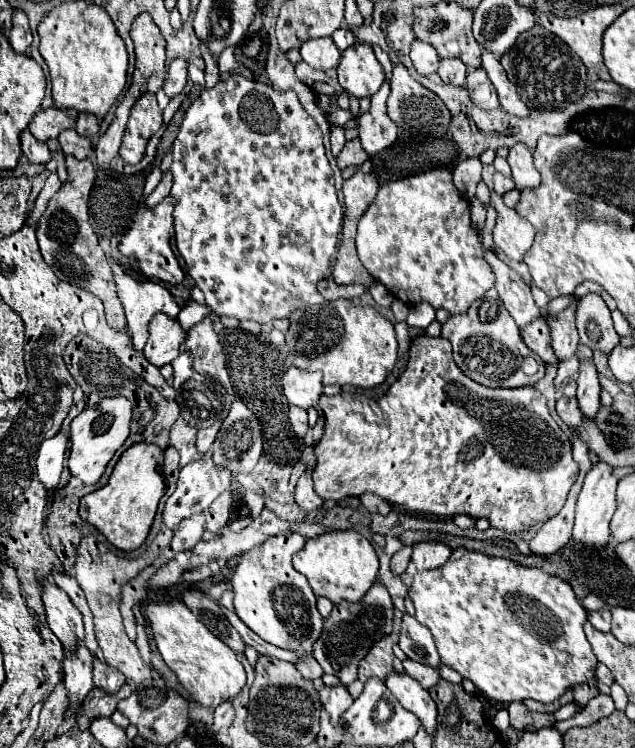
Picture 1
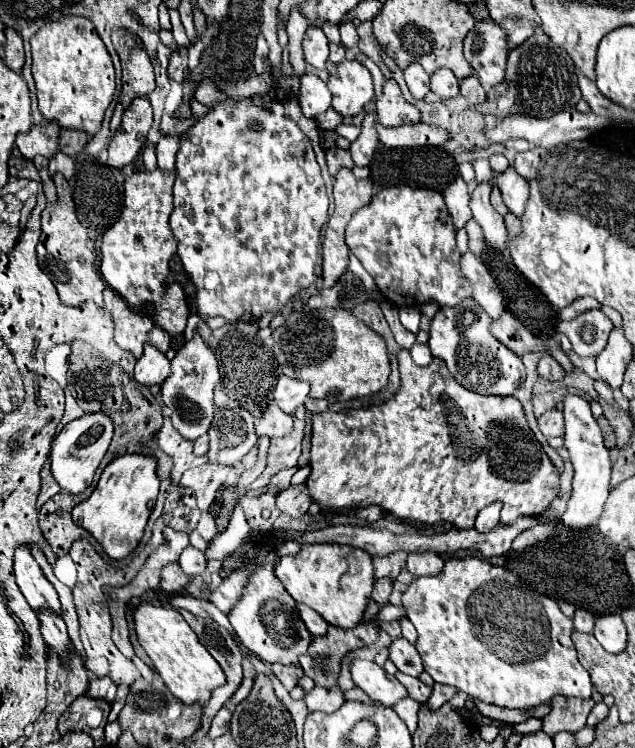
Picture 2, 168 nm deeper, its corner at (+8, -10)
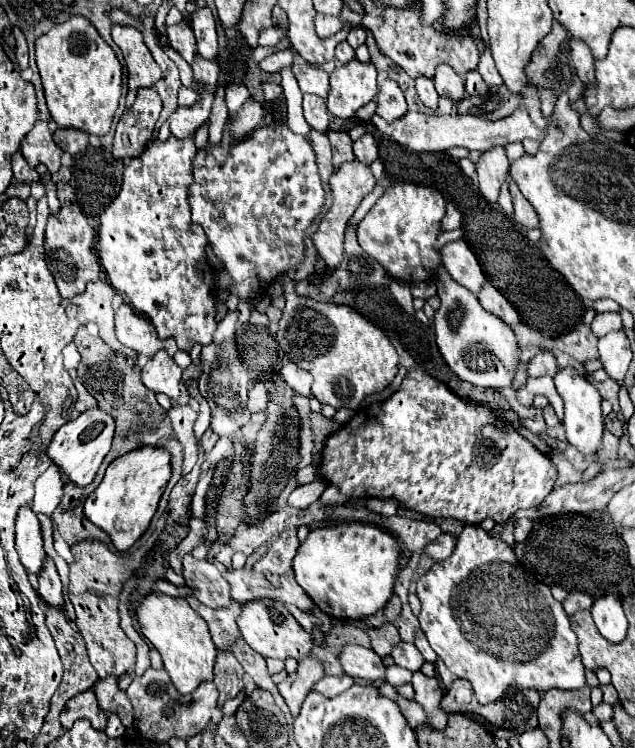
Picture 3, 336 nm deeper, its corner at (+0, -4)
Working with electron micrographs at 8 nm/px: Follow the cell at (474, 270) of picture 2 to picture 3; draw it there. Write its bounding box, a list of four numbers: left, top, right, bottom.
[441,241,487,295]

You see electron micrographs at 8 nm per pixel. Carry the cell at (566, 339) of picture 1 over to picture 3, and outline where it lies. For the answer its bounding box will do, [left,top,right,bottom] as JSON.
[529,351,559,377]

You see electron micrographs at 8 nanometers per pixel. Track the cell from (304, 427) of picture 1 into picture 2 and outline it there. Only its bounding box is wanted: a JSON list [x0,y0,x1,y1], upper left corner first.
[255,403,293,437]

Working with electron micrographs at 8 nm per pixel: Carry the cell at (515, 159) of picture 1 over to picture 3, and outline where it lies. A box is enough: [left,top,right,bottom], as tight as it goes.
[509,181,539,227]

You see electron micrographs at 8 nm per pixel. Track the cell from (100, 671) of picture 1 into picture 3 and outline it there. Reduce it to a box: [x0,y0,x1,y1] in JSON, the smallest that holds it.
[93,677,133,729]

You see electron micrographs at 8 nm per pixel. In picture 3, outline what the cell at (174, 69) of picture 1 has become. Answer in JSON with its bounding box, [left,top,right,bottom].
[167,21,197,63]

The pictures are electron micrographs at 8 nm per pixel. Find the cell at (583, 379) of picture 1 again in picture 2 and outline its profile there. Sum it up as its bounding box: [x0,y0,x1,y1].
[563,395,611,527]

